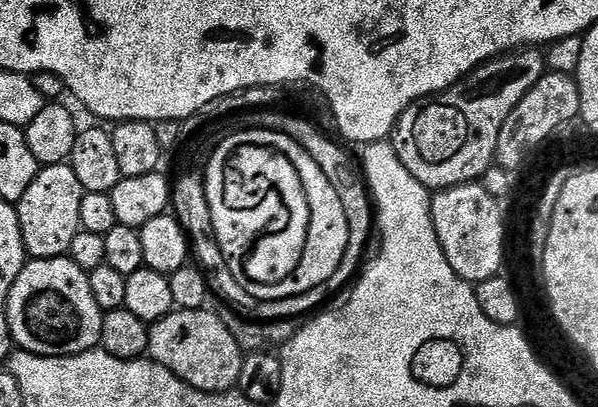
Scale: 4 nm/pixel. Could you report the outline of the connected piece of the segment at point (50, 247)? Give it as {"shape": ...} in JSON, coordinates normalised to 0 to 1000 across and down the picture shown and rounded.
{"shape":[[[85,400],[65,418],[47,455],[47,474],[30,496],[30,541],[50,636],[94,636],[109,629],[120,592],[137,565],[134,509],[139,484],[134,435],[110,400]]]}

